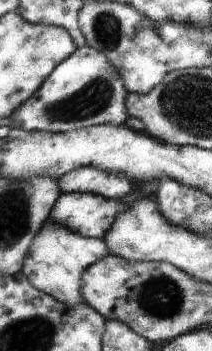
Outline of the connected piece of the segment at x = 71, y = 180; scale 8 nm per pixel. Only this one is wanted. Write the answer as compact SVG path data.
M79 167L59 177L62 193L92 193L107 199L125 199L131 193L131 181L125 175L113 175L95 167Z

